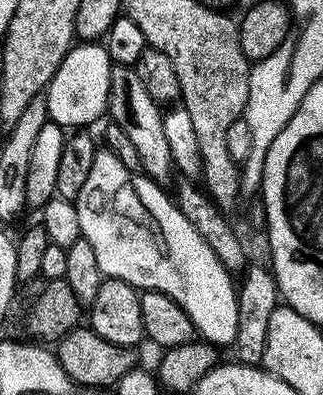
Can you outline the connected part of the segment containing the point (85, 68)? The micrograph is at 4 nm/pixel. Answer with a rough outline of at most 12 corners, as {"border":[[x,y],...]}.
{"border":[[104,44],[72,46],[45,90],[64,129],[95,122],[110,102]]}

